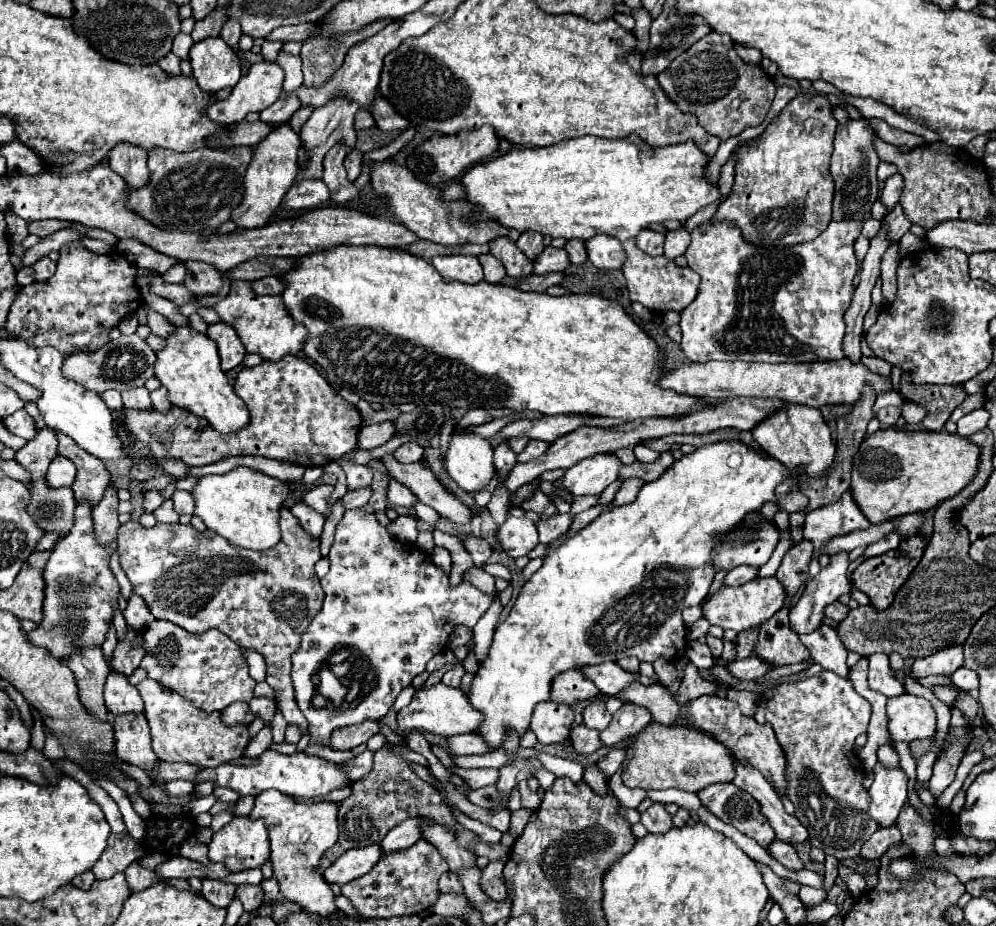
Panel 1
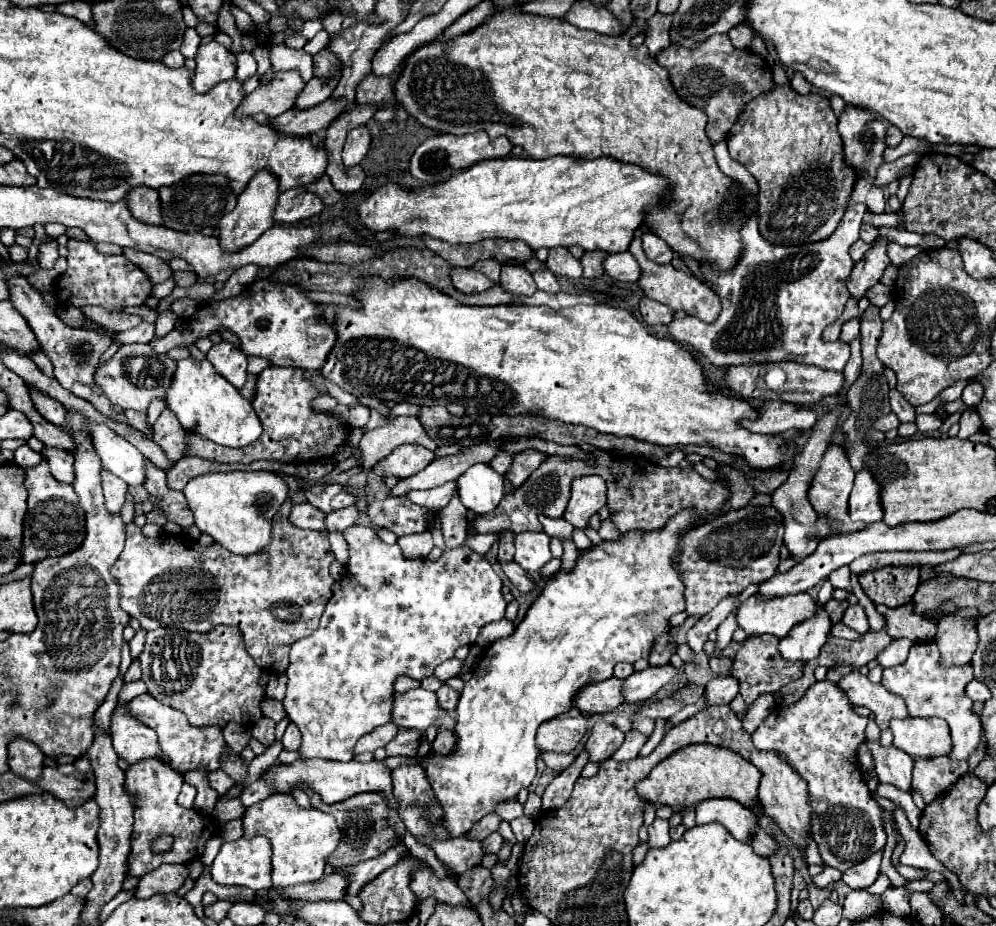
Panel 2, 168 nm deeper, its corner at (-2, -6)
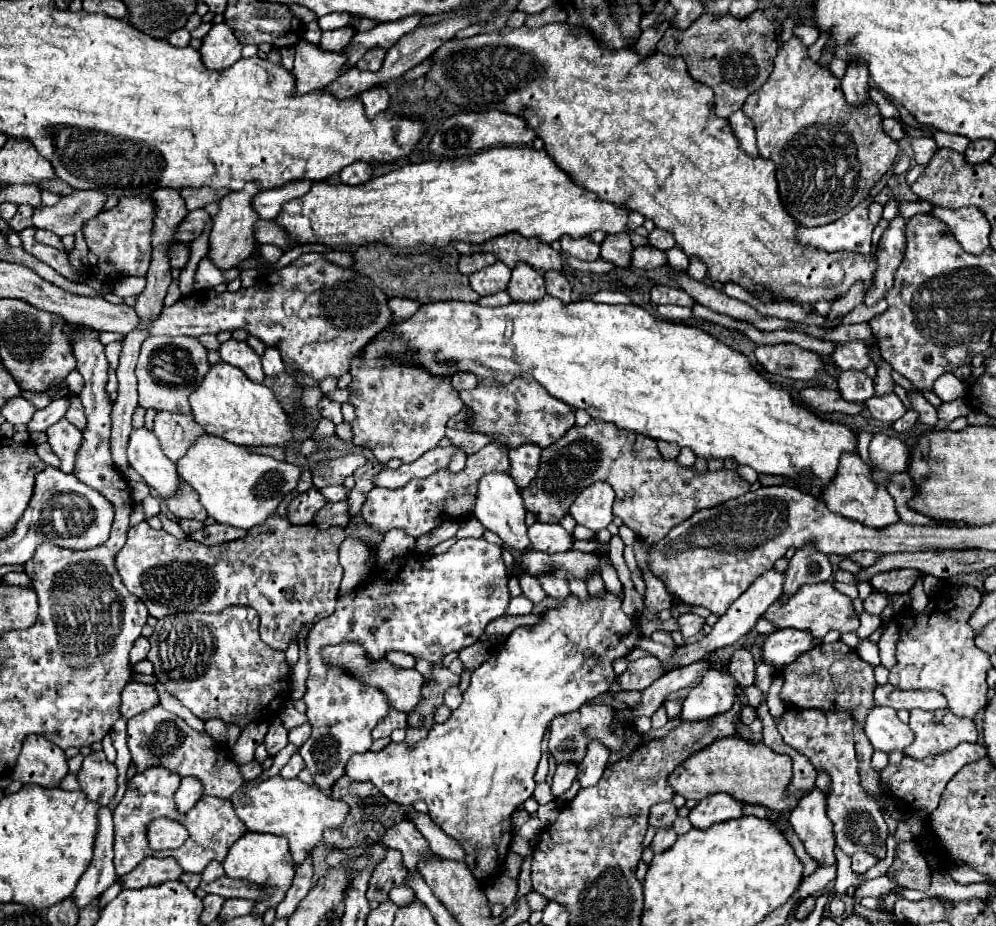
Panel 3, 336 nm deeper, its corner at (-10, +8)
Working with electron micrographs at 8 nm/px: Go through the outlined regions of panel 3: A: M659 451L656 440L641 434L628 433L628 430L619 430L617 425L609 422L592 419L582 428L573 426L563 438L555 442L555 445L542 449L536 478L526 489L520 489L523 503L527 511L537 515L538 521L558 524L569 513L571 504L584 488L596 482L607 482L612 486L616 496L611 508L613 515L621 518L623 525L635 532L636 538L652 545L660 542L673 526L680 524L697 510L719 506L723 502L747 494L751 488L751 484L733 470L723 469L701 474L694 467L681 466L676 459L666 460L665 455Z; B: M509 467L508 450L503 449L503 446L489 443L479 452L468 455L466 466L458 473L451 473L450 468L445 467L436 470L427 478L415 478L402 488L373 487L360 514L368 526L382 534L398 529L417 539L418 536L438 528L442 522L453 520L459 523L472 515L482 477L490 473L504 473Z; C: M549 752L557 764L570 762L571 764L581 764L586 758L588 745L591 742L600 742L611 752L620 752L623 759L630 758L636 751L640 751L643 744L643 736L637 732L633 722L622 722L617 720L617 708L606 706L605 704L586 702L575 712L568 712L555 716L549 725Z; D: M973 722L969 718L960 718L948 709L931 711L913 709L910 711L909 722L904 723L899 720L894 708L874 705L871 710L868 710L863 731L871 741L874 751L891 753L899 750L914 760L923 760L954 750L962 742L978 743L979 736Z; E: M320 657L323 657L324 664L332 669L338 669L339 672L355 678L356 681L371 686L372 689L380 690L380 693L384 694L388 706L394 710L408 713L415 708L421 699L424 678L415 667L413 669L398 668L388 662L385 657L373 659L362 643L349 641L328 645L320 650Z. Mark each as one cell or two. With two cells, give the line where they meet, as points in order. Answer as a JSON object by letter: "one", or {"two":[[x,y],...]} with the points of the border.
{"A":"one","B":"one","C":"one","D":{"two":[[908,723],[913,738],[904,748],[904,752]]},"E":"one"}

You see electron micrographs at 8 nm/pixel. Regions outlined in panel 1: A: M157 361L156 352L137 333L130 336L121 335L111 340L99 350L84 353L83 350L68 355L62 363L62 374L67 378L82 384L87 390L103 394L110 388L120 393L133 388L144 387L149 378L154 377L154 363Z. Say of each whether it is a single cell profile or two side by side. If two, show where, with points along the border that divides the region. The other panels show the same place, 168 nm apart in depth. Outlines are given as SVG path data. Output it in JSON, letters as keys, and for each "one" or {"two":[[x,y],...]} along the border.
{"A":"one"}

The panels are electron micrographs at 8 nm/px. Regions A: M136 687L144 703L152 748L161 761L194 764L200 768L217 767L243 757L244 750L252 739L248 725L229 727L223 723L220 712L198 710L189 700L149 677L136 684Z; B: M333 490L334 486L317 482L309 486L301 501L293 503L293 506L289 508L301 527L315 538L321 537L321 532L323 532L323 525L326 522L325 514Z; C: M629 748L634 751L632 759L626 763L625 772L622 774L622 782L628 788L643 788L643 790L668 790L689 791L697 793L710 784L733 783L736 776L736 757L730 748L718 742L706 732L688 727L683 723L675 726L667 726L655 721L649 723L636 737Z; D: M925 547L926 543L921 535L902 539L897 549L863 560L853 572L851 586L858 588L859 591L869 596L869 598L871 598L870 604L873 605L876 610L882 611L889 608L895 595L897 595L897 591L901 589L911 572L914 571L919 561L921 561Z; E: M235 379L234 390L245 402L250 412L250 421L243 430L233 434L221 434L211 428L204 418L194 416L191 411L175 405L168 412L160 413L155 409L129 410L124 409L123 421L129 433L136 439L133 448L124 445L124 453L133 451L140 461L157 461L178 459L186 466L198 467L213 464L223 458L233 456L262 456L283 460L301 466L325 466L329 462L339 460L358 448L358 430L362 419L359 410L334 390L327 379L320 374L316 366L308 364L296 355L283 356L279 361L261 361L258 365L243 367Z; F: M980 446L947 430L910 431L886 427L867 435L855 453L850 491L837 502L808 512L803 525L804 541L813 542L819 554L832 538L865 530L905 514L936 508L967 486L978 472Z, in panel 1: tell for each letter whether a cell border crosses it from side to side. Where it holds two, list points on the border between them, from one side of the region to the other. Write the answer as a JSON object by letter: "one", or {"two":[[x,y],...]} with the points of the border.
{"A":"one","B":{"two":[[301,499],[313,510],[324,515]]},"C":"one","D":"one","E":"one","F":{"two":[[850,491],[853,500],[871,525]]}}

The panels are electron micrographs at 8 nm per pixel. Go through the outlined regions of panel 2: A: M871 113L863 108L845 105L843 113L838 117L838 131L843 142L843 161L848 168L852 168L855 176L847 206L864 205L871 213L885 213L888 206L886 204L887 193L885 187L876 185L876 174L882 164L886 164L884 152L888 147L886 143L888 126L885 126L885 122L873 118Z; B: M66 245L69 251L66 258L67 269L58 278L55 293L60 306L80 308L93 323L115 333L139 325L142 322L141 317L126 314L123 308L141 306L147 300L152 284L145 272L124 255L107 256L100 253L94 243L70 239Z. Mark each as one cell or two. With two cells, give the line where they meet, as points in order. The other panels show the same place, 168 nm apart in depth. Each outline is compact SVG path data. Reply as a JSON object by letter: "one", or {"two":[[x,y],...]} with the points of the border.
{"A":"one","B":{"two":[[80,308],[97,305],[109,312],[122,311]]}}

